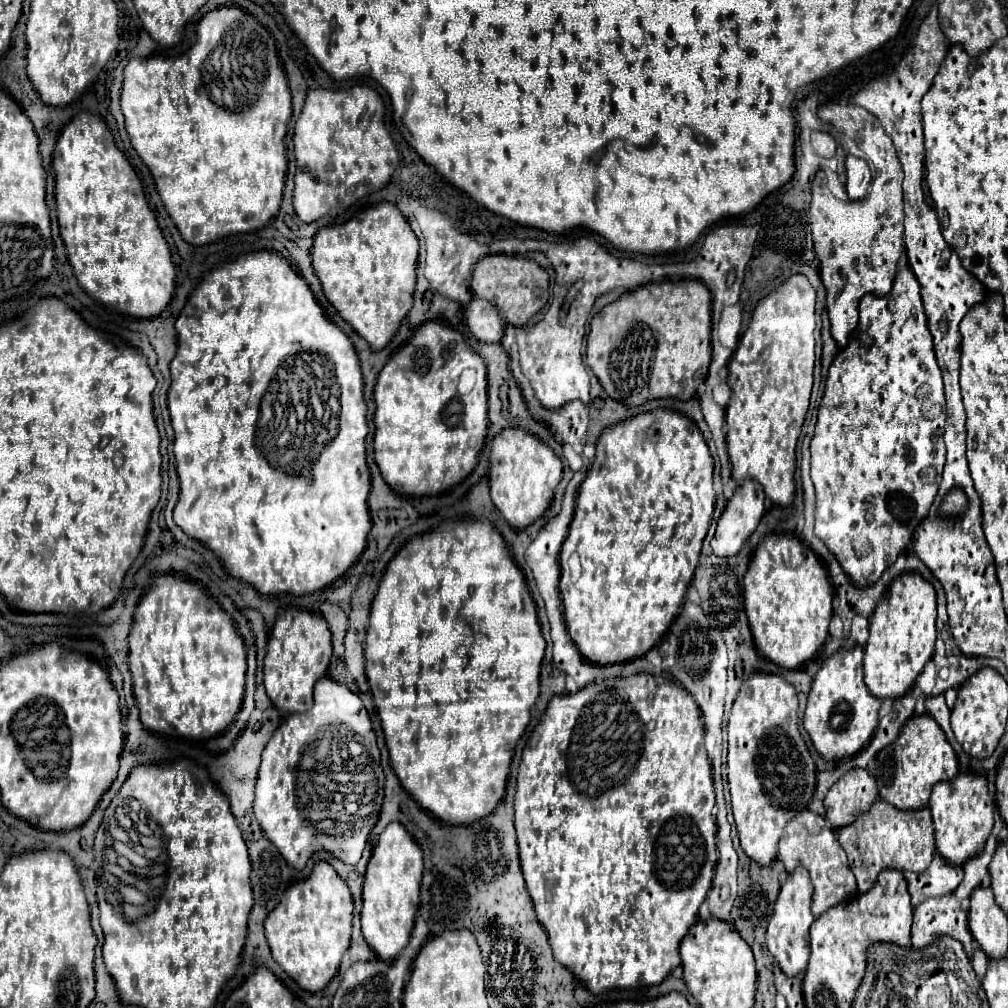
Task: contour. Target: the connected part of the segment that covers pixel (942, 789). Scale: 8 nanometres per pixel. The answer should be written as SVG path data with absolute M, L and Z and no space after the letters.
M958 774L948 782L938 782L932 788L928 806L936 828L936 850L942 854L942 858L946 858L946 862L958 862L958 866L962 866L966 860L978 856L984 850L984 844L994 826L994 808L986 778L974 774Z

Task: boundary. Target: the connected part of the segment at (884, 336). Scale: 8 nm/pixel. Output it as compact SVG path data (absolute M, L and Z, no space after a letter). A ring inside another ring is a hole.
M906 262L900 264L898 274L894 278L892 290L884 296L876 294L866 294L860 302L860 322L854 334L850 336L848 346L834 358L828 380L826 380L826 390L824 398L818 410L818 422L816 430L810 442L810 452L812 452L812 482L816 486L816 534L822 538L830 554L840 562L844 574L854 582L854 586L872 586L878 582L882 572L892 566L898 558L898 554L908 550L908 544L912 540L912 532L922 522L934 502L934 496L938 494L938 478L942 474L944 462L946 462L946 446L942 440L944 434L944 422L946 422L946 398L944 398L944 386L942 386L942 372L936 364L934 356L934 346L932 346L932 334L928 330L928 320L922 308L922 298L920 298L920 284L916 282L916 276L912 274L910 266Z

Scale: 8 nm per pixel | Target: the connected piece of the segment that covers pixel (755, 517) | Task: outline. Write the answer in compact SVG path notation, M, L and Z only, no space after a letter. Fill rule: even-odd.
M746 480L736 488L724 514L718 520L716 534L710 542L712 552L718 556L734 556L744 546L746 538L756 530L766 506L762 486L754 480Z

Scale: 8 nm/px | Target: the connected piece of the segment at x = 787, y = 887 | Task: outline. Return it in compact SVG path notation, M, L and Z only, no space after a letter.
M798 866L794 870L794 874L788 876L788 880L782 884L780 896L776 900L774 906L774 914L772 920L768 924L766 930L766 948L770 952L770 956L774 958L774 962L778 964L778 968L786 974L786 976L798 976L806 970L808 966L808 958L810 958L810 926L814 924L814 916L810 912L810 900L812 900L812 880L810 874Z

